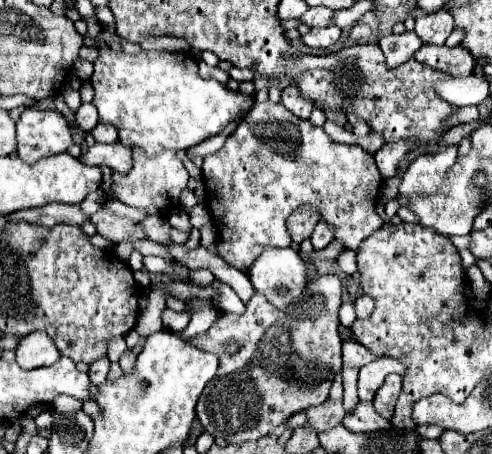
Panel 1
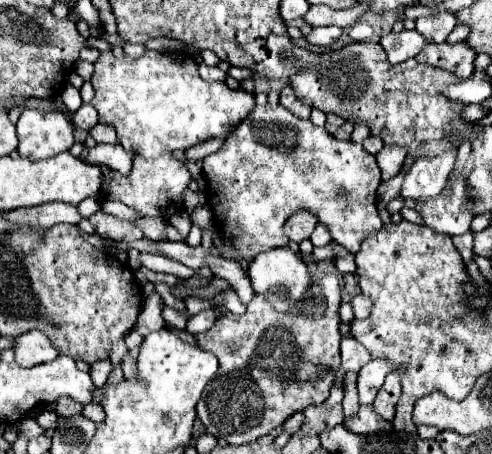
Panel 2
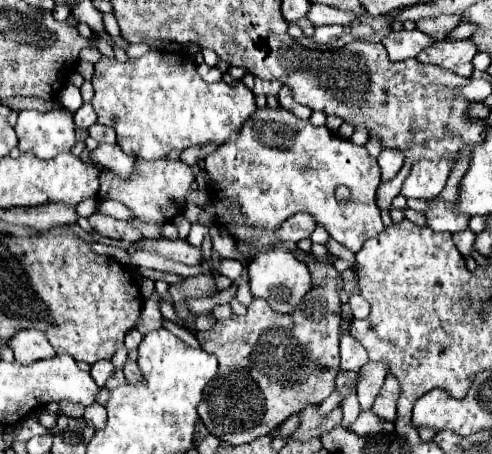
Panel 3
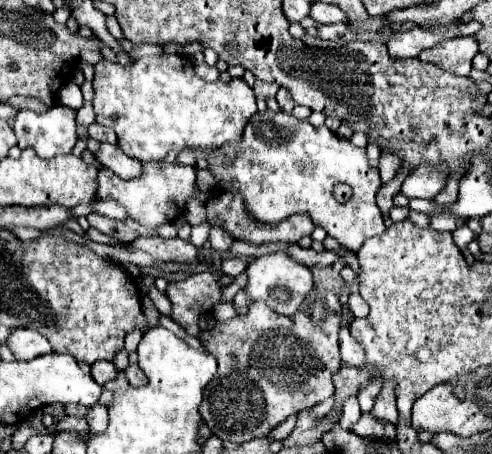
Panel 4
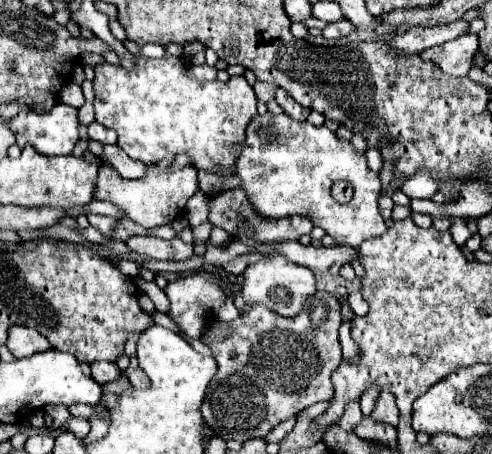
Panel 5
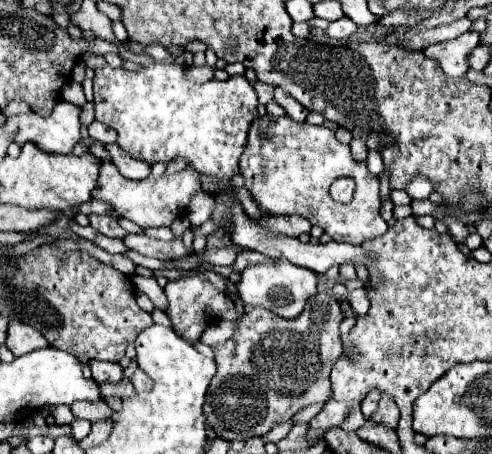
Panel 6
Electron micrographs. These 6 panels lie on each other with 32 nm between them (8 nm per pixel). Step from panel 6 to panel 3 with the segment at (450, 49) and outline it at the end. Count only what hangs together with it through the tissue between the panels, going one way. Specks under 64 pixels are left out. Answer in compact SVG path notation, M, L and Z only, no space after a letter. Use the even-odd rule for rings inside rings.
M468 38L468 40L458 40L458 42L450 42L450 40L434 42L432 46L424 48L418 54L418 60L452 70L458 76L470 78L470 74L474 70L474 66L472 66L474 56L476 56L476 46Z

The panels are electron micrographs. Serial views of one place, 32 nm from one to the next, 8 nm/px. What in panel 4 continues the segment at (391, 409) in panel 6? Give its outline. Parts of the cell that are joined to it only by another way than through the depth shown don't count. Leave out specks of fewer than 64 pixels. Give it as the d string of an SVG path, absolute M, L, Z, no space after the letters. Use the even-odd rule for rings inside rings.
M386 380L382 386L382 392L376 398L376 404L372 408L372 414L384 422L396 424L398 410L396 410L396 382Z

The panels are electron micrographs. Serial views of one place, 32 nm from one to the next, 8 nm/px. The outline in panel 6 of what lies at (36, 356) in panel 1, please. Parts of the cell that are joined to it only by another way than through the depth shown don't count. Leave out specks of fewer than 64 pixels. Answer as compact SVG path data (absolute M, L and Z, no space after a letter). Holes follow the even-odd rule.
M12 320L10 326L8 326L6 346L10 348L10 352L14 356L24 356L24 354L34 352L38 348L48 348L48 342L32 326L28 326L24 322L18 322L18 320Z

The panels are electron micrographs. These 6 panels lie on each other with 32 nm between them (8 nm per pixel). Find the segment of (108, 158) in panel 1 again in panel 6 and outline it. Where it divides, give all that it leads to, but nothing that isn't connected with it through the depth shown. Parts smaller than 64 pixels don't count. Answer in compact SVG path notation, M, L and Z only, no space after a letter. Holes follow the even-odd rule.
M108 144L106 152L110 154L112 164L118 168L118 172L124 178L132 178L132 180L140 180L146 178L150 174L150 166L142 160L134 160L132 156L128 156L118 144Z

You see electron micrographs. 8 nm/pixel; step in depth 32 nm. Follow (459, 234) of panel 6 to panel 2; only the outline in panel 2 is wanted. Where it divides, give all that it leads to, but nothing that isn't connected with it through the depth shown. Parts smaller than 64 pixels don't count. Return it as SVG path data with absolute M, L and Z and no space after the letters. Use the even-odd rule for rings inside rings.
M467 232L463 235L452 236L452 241L462 256L464 263L469 263L473 259L473 234Z

